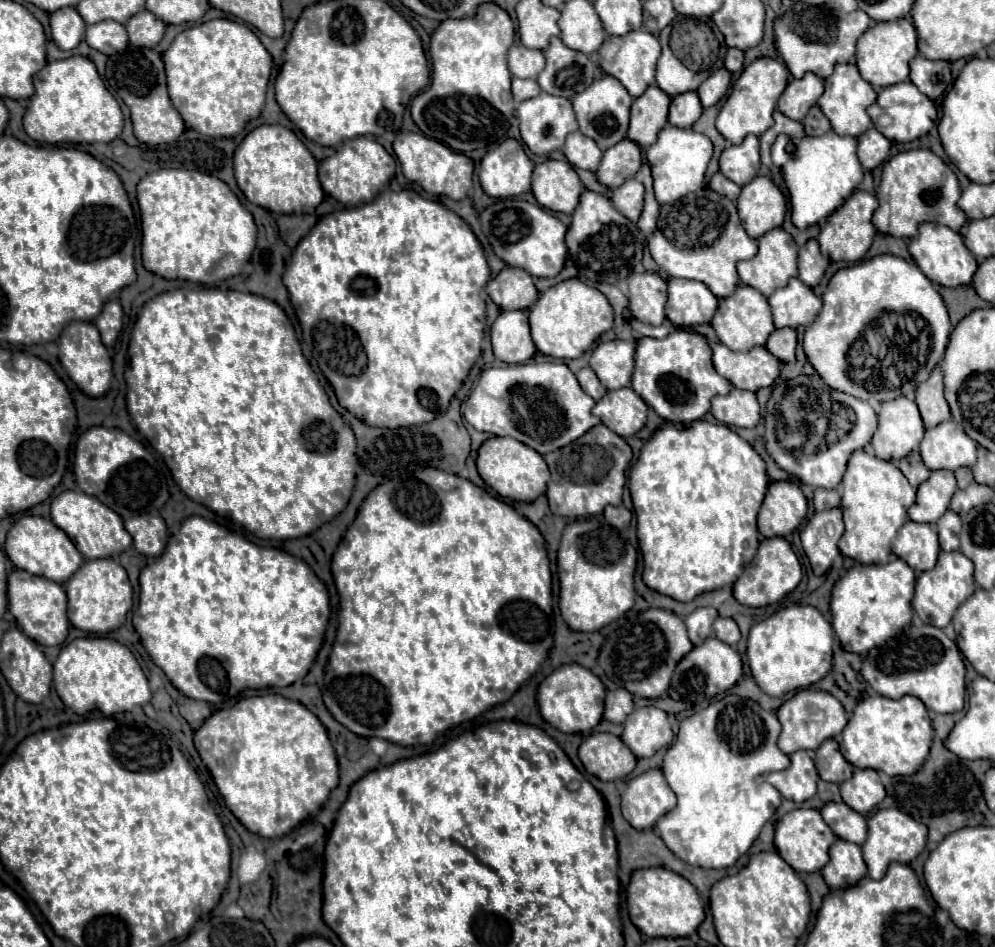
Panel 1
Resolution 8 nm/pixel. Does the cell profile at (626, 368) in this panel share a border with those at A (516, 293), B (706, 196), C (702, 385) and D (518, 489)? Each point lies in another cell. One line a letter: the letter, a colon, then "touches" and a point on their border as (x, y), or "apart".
A: apart
B: apart
C: touches (634, 364)
D: apart

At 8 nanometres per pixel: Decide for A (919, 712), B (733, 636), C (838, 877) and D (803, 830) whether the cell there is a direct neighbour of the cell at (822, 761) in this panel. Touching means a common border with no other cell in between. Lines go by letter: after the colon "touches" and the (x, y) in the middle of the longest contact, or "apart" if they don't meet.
A: touches (843, 755)
B: apart
C: apart
D: apart

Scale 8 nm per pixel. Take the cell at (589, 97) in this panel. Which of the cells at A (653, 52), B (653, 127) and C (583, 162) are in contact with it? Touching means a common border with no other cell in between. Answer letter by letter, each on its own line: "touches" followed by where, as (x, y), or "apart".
A: touches (619, 82)
B: touches (629, 117)
C: touches (592, 140)

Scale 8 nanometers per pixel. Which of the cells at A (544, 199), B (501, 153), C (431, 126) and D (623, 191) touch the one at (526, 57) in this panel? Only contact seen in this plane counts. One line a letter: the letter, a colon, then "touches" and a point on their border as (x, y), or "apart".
A: apart
B: apart
C: touches (507, 61)
D: apart

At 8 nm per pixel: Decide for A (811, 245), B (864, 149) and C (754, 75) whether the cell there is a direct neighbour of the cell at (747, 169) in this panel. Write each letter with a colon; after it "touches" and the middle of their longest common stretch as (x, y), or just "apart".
A: apart
B: apart
C: touches (743, 139)

